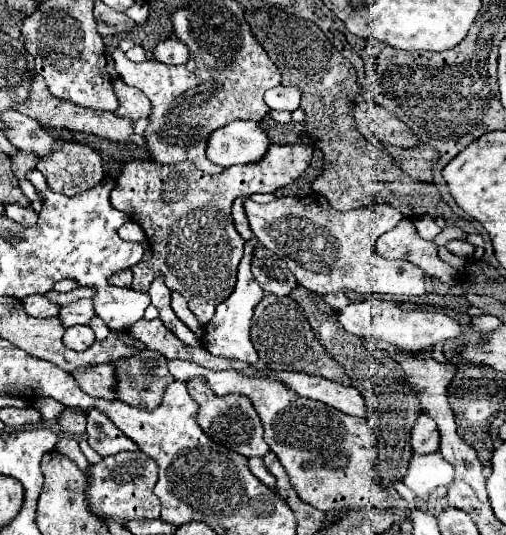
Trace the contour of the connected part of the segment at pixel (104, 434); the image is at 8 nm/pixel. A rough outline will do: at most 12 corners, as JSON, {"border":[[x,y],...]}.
{"border":[[97,409],[87,413],[87,441],[101,457],[139,449]]}

